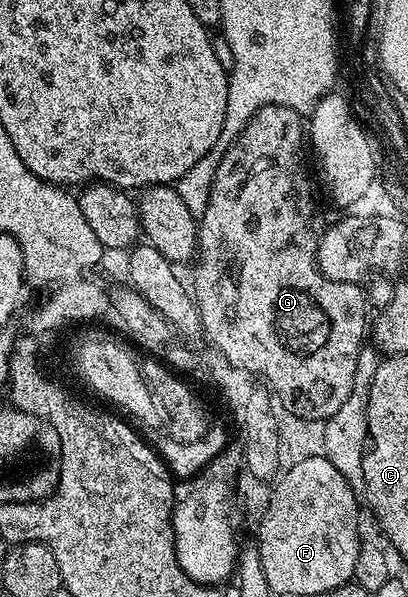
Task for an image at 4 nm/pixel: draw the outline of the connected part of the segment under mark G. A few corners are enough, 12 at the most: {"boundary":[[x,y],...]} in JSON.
{"boundary":[[306,124],[220,157],[190,281],[203,335],[325,421],[369,301],[316,251]]}

